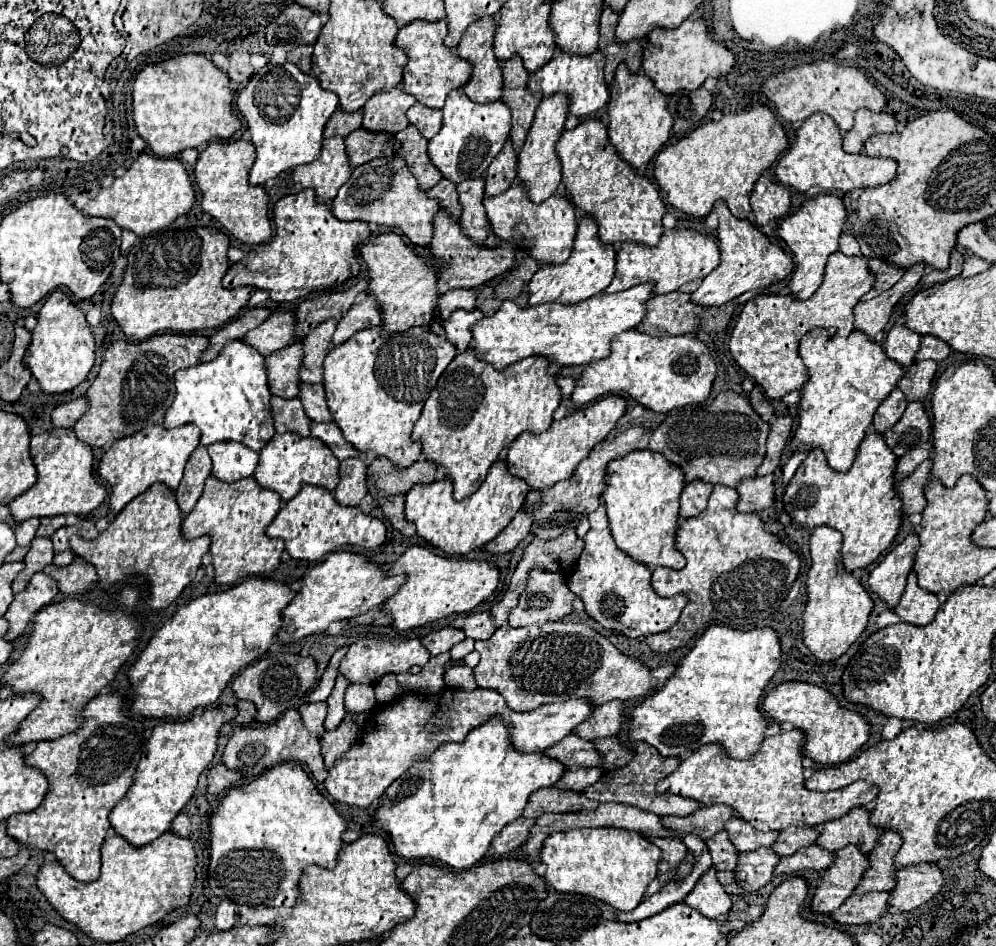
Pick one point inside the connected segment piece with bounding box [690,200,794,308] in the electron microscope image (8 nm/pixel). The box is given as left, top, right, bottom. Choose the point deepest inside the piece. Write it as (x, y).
(750, 261)

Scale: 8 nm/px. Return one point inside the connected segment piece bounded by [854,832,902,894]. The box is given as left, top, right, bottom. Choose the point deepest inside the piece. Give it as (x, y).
(878, 877)

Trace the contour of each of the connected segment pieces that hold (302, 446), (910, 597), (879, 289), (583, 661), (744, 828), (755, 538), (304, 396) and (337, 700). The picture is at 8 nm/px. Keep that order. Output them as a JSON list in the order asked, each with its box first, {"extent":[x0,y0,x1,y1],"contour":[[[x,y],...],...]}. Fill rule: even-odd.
[{"extent":[254,432,338,500],"contour":[[[292,432],[286,434],[274,434],[272,440],[268,440],[268,444],[260,450],[260,460],[254,472],[254,480],[258,482],[258,486],[274,490],[280,494],[282,500],[292,500],[302,486],[312,484],[312,486],[320,486],[320,488],[328,488],[330,492],[336,488],[338,484],[338,460],[332,456],[332,452],[328,448],[324,448],[324,444],[320,444],[320,440],[308,436],[296,436]]]},{"extent":[894,572,940,626],"contour":[[[912,572],[908,576],[906,590],[904,590],[898,606],[894,608],[894,612],[900,616],[902,622],[908,622],[914,626],[926,626],[928,622],[934,620],[938,606],[940,606],[938,598],[932,596],[930,592],[924,592],[916,584],[916,576]]]},{"extent":[862,260,904,300],"contour":[[[868,260],[868,268],[876,280],[874,280],[870,292],[866,292],[862,296],[862,300],[870,300],[870,298],[890,290],[904,274],[904,272],[900,272],[900,268],[890,268],[890,264],[884,264],[884,260]]]},{"extent":[474,622,656,712],"contour":[[[554,622],[532,624],[524,628],[502,626],[492,634],[490,640],[478,640],[474,650],[480,654],[480,664],[474,668],[478,688],[500,692],[508,706],[512,706],[516,712],[526,712],[542,704],[564,702],[570,698],[586,698],[592,706],[602,706],[610,700],[642,698],[656,686],[656,680],[652,680],[650,670],[642,662],[636,662],[634,658],[618,652],[608,638],[594,632],[586,624]]]},{"extent":[724,816,778,852],"contour":[[[736,816],[724,824],[724,830],[728,832],[728,838],[738,852],[758,850],[760,846],[772,846],[772,840],[776,840],[778,836],[778,832],[754,830],[750,824],[744,824],[744,820],[736,820]]]},{"extent":[646,486,800,652],"contour":[[[714,486],[704,512],[696,518],[680,522],[676,532],[676,550],[680,550],[686,558],[686,566],[680,572],[670,568],[654,568],[650,584],[658,596],[684,594],[688,604],[670,630],[650,634],[646,638],[654,652],[684,648],[690,638],[696,636],[696,630],[704,630],[710,624],[730,626],[736,630],[754,628],[780,608],[798,576],[800,558],[774,534],[764,532],[762,526],[764,524],[758,514],[736,512],[736,490],[724,486]],[[758,596],[768,598],[758,600]],[[752,608],[756,624],[752,624]]]},{"extent":[300,384,332,422],"contour":[[[300,384],[300,396],[306,416],[312,422],[330,422],[332,414],[324,404],[324,386],[322,384]]]},{"extent":[324,680,348,730],"contour":[[[336,680],[336,686],[326,700],[328,702],[328,714],[326,714],[326,722],[324,722],[326,730],[334,730],[342,722],[342,718],[346,716],[346,710],[344,710],[344,690],[346,690],[346,686],[348,686],[346,680]]]}]

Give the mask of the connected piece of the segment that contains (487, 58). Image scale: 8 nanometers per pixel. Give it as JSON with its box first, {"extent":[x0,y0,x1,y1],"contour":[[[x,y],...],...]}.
{"extent":[458,18,500,104],"contour":[[[480,18],[470,24],[458,42],[458,56],[472,64],[472,76],[464,94],[476,104],[488,104],[500,98],[500,62],[492,54],[492,32],[496,18]]]}

